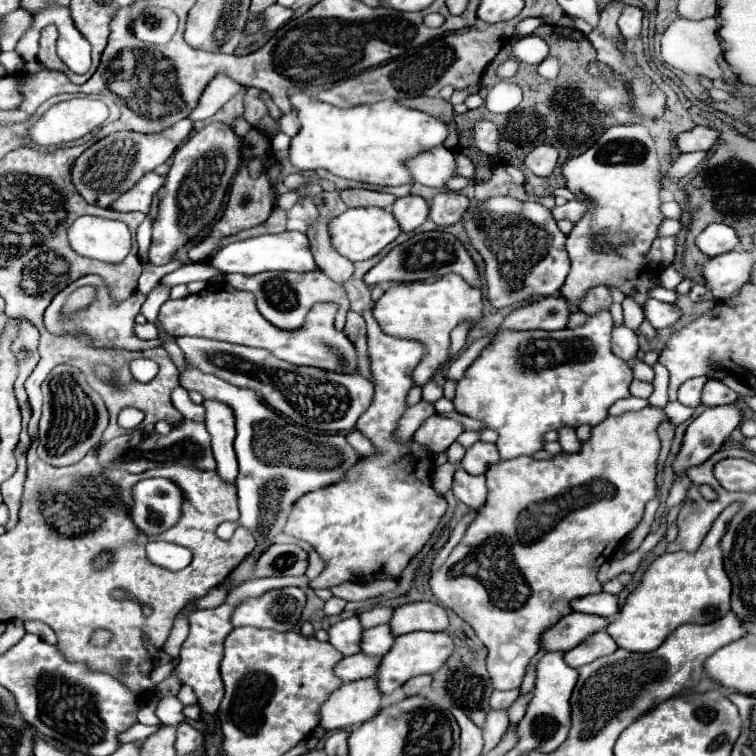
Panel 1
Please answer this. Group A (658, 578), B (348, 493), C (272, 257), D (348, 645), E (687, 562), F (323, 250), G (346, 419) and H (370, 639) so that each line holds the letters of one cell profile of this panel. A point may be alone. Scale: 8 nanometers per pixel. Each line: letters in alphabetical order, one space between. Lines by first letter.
A E
B
C
D
F
G
H

